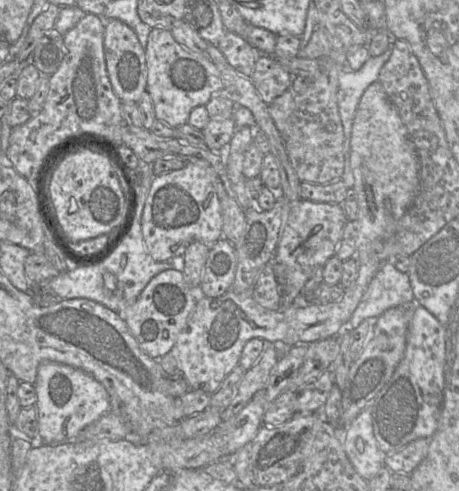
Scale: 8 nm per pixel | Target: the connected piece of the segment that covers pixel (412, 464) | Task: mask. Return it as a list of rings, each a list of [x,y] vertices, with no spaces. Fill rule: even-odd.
[[[418,438],[398,452],[386,454],[385,466],[391,472],[411,474],[427,456],[429,443],[428,438]]]

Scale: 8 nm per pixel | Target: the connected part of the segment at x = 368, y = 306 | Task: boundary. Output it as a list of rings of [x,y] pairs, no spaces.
[[[384,261],[371,279],[347,329],[354,330],[369,318],[378,318],[386,310],[414,305],[408,273],[400,272],[391,261]]]

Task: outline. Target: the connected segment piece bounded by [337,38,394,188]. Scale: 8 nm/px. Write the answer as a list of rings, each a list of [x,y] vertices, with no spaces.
[[[389,42],[388,48],[384,53],[379,56],[370,56],[364,65],[357,71],[343,70],[339,76],[339,84],[337,91],[337,105],[341,119],[341,123],[344,131],[344,142],[343,142],[343,155],[344,155],[344,170],[341,180],[344,182],[347,188],[353,187],[353,173],[350,167],[350,138],[352,133],[352,126],[355,117],[355,113],[360,102],[360,99],[364,91],[375,81],[379,81],[379,72],[382,66],[390,58],[394,48],[394,42]]]

